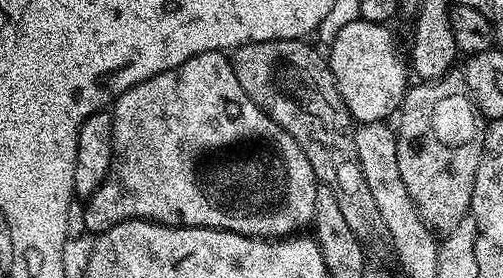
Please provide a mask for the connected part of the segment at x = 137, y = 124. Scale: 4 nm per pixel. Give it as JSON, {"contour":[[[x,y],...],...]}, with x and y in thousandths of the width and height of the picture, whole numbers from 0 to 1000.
{"contour":[[[447,187],[400,191],[382,198],[358,241],[342,241],[334,255],[318,255],[318,270],[302,270],[302,284],[286,284],[286,299],[270,299],[254,327],[235,345],[223,381],[227,428],[227,554],[215,629],[207,658],[199,658],[195,683],[181,709],[169,712],[171,755],[163,766],[163,809],[193,845],[231,817],[241,795],[308,795],[320,809],[372,809],[374,817],[414,817],[416,824],[443,824],[475,838],[487,853],[527,853],[551,860],[592,845],[600,824],[618,806],[628,745],[628,687],[634,673],[632,633],[620,615],[620,586],[604,558],[604,543],[549,439],[537,424],[515,378],[493,356],[493,327],[477,313],[477,284],[469,284],[465,223]]]}

